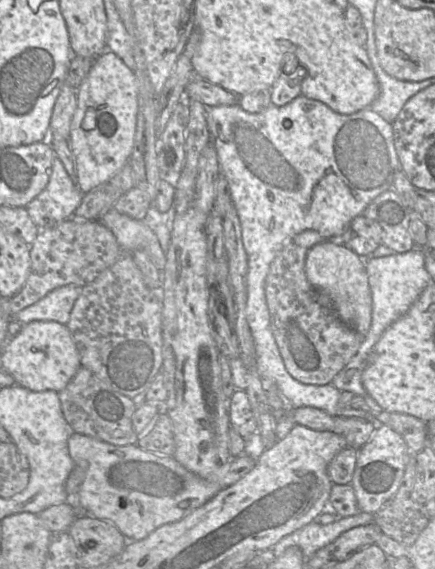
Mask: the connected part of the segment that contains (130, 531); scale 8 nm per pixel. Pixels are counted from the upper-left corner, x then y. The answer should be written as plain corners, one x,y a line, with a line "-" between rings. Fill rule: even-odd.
73,432
68,439
68,449
75,465
86,471
85,479
76,497
71,497
74,498
74,503
79,505
83,513
113,524
127,541
140,541
160,526
181,520
207,503
221,490
235,484
256,464
254,459
242,454
239,457
233,457
227,464
204,479
187,470
172,456
143,450
137,444
117,446

